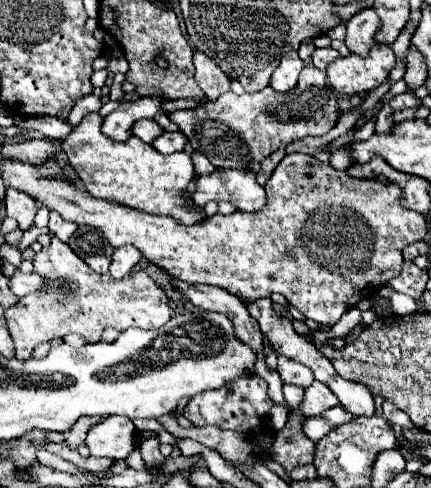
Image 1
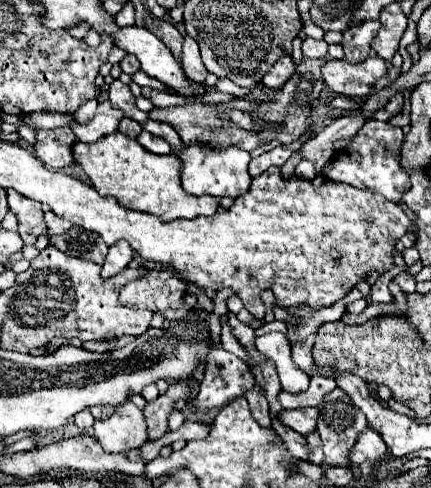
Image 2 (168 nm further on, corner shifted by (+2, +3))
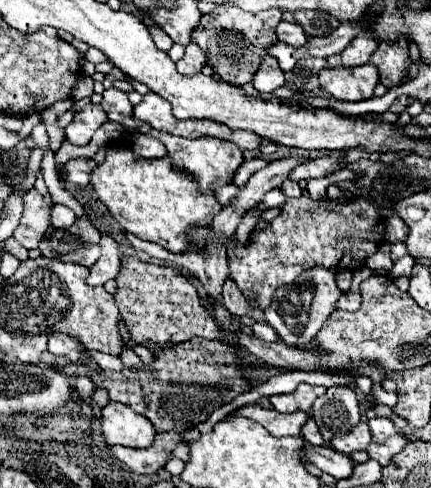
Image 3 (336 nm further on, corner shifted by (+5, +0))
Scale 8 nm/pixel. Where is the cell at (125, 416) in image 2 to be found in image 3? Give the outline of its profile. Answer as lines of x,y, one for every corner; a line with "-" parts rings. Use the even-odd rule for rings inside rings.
109,403
101,411
101,427
103,437
111,445
123,447
149,447
153,443
155,431
147,417
135,413
131,407
123,403

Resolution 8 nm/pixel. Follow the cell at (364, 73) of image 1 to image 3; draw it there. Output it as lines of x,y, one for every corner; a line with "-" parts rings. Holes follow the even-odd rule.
371,63
361,67
321,69
319,83
339,101
363,101
373,97
373,89
379,83
379,71

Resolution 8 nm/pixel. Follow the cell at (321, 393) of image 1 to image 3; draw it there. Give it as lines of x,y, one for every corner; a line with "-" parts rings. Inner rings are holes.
301,383
293,393
287,393
287,395
271,395
269,401
271,401
273,409
279,411
279,413
309,411
311,405
313,405
313,401
315,401
317,397
321,397
325,391
327,391
325,387

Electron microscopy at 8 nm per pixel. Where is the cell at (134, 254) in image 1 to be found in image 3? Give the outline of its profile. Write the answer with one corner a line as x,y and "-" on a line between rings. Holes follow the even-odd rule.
103,235
101,237
101,257
91,267
87,283
89,285
103,285
105,281
117,277
117,273
121,269
121,257
123,257
123,253
121,253
119,243
113,237

